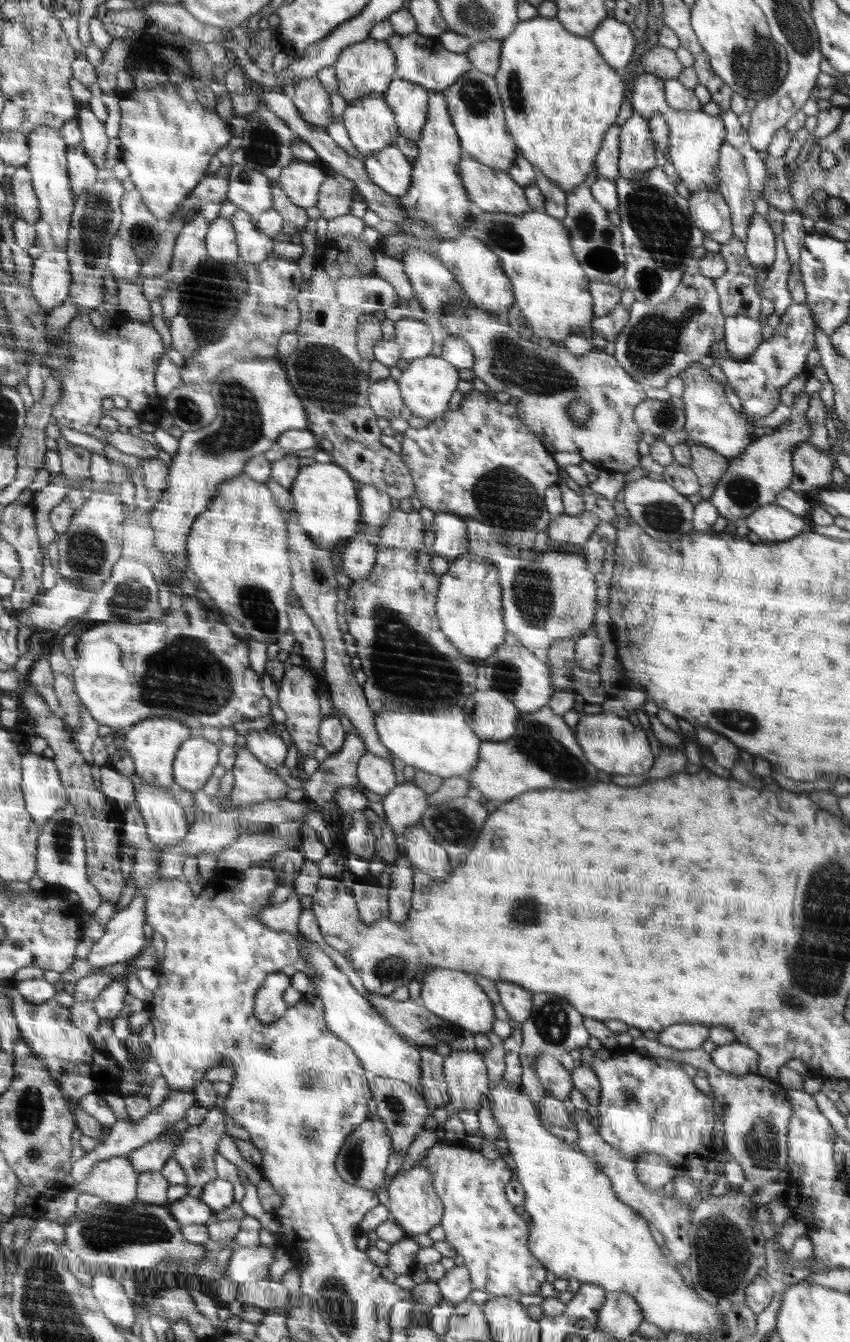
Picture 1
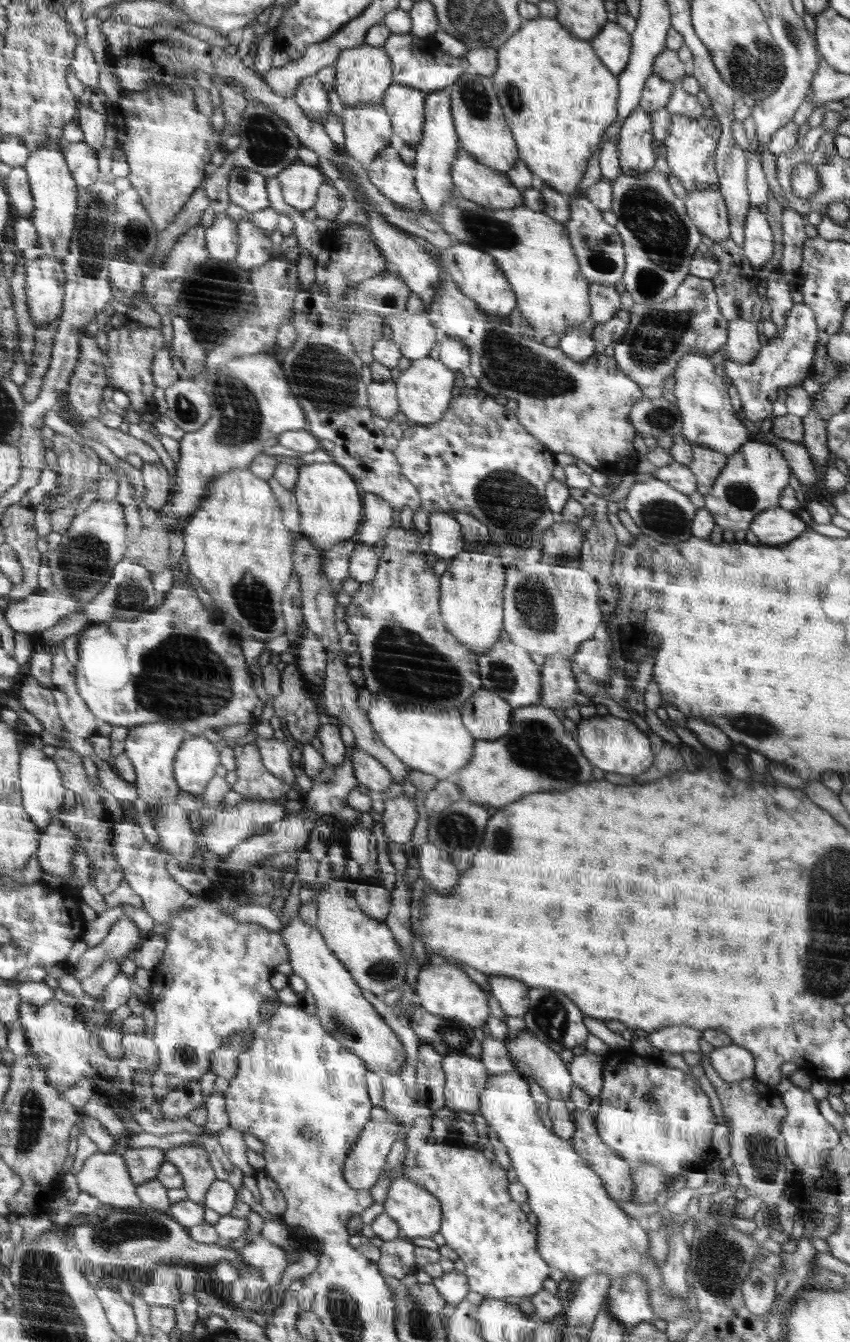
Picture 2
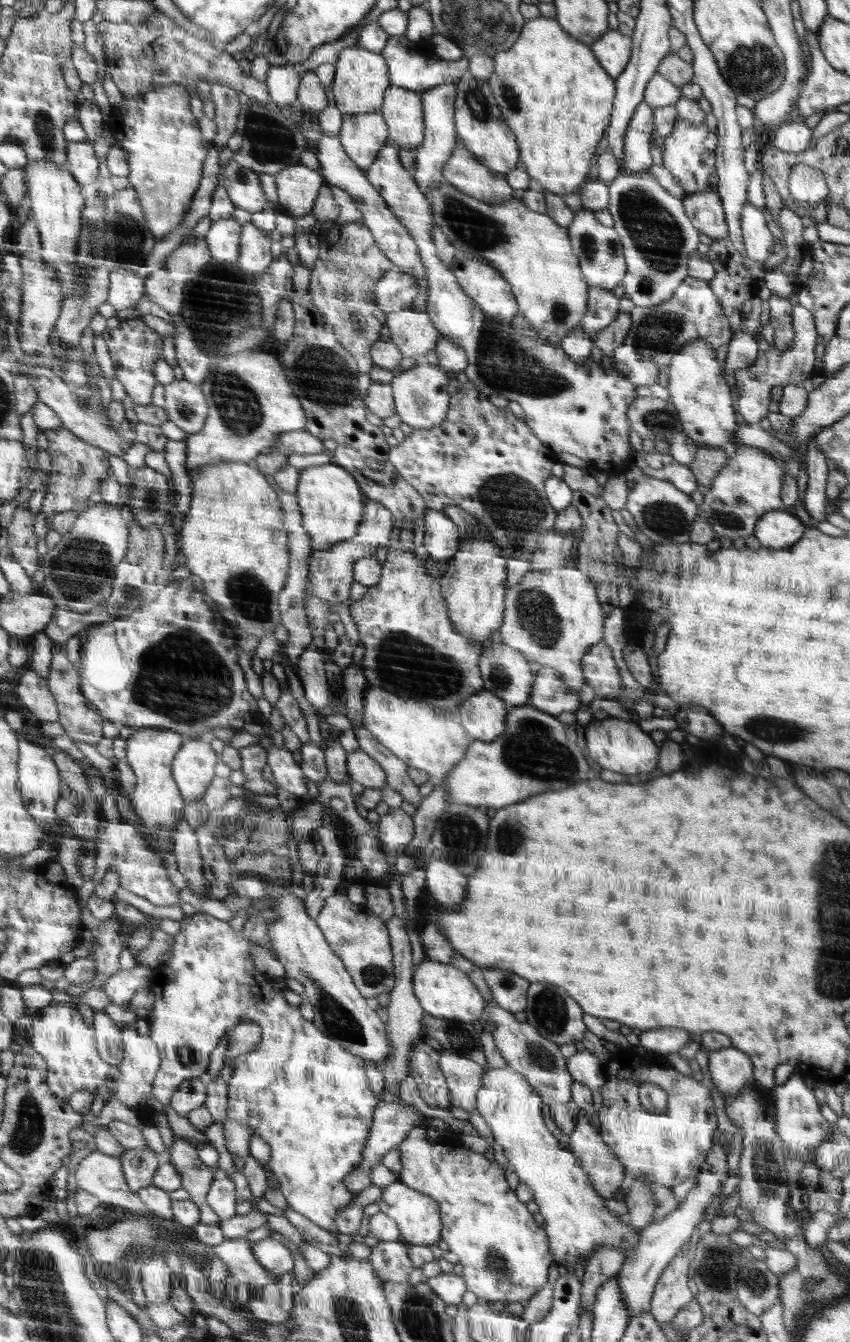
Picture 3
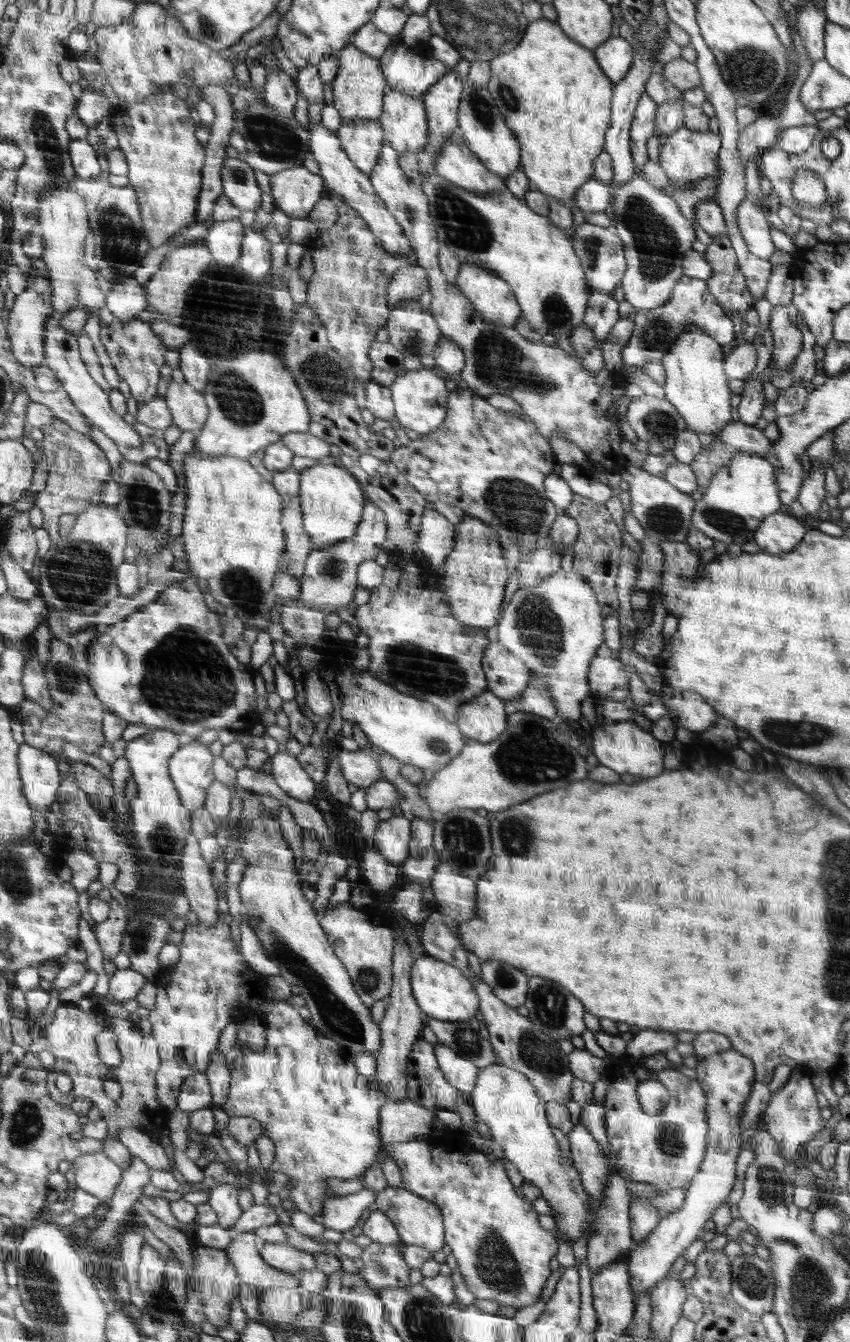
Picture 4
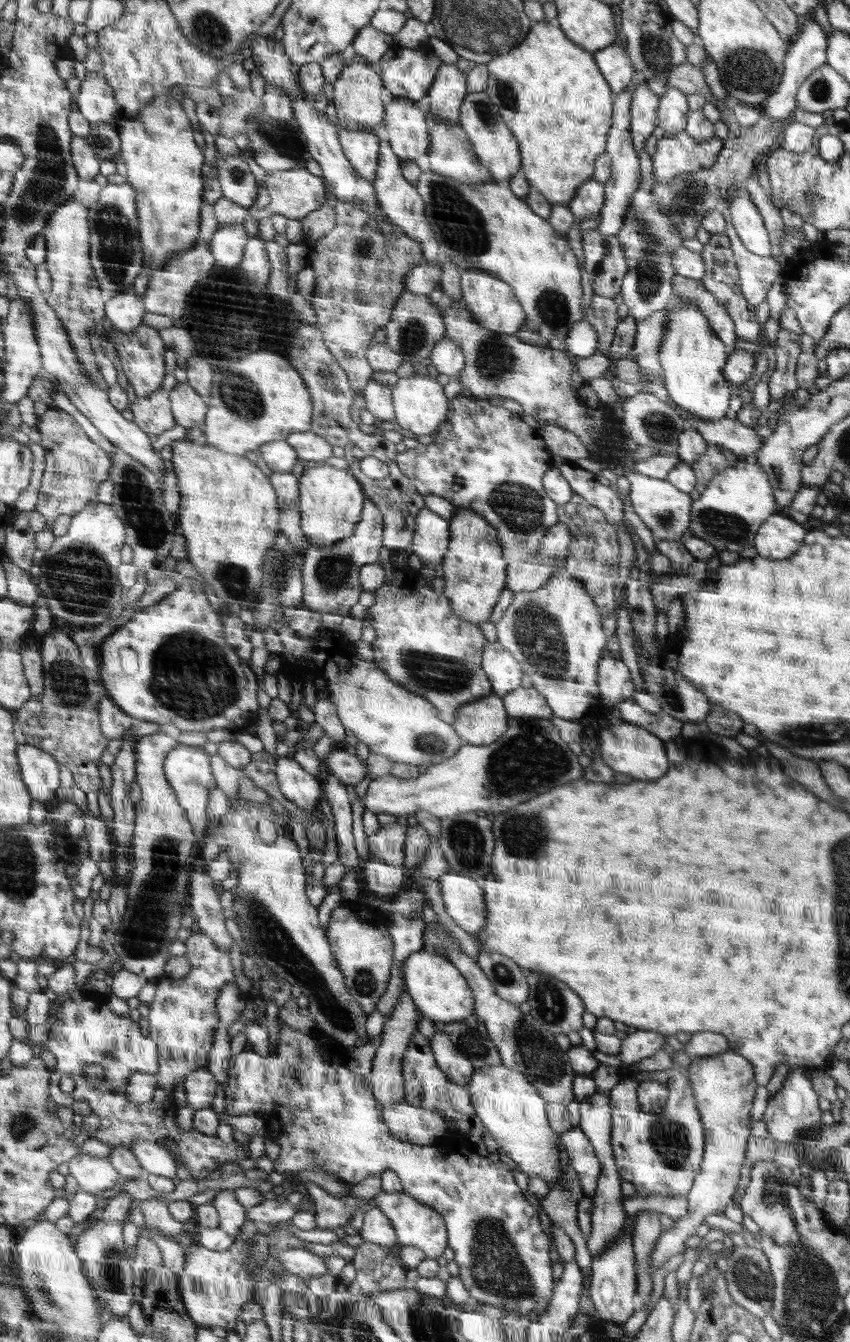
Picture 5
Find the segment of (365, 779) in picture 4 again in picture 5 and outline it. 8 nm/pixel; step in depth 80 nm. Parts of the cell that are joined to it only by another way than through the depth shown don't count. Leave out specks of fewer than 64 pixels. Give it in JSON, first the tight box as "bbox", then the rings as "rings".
{"bbox":[325,747,368,785],"rings":[[[344,747],[333,749],[325,763],[329,774],[338,777],[345,785],[356,785],[362,782],[368,774],[368,764],[365,764],[357,755],[350,754]]]}

